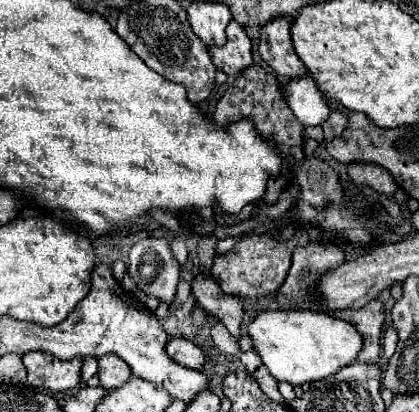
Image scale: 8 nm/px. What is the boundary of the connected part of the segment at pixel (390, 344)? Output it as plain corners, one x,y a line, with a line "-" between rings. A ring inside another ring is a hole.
387,326
383,332
383,354
385,358
391,358
397,346
397,332
393,326

